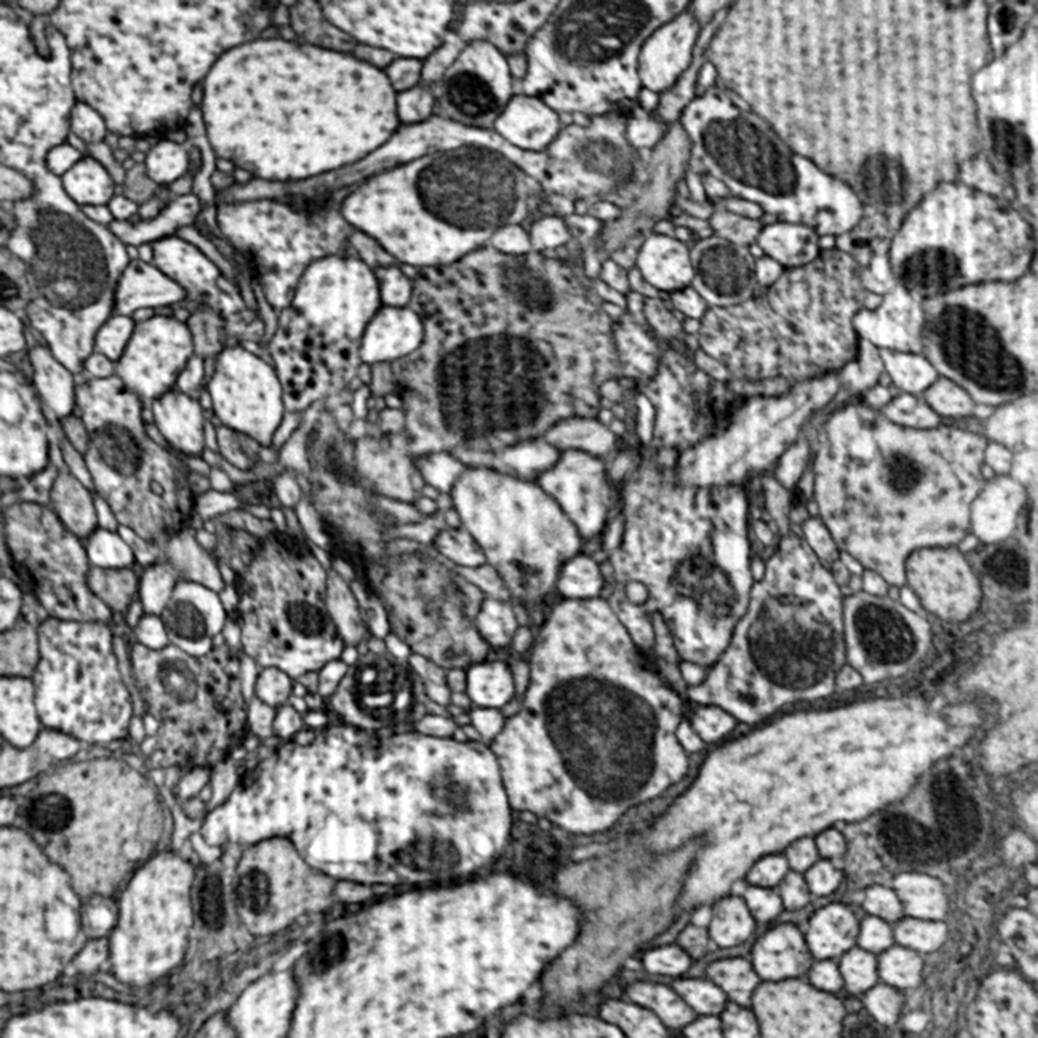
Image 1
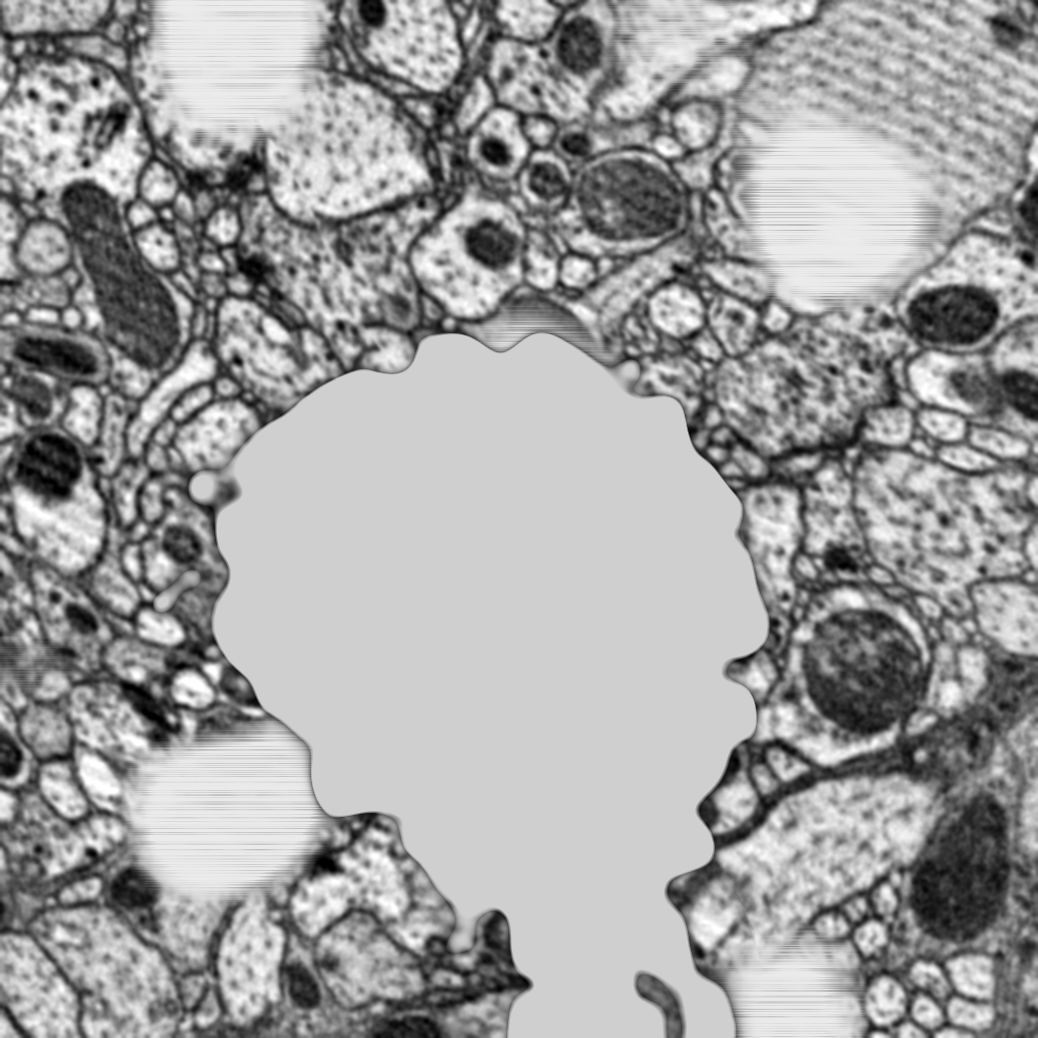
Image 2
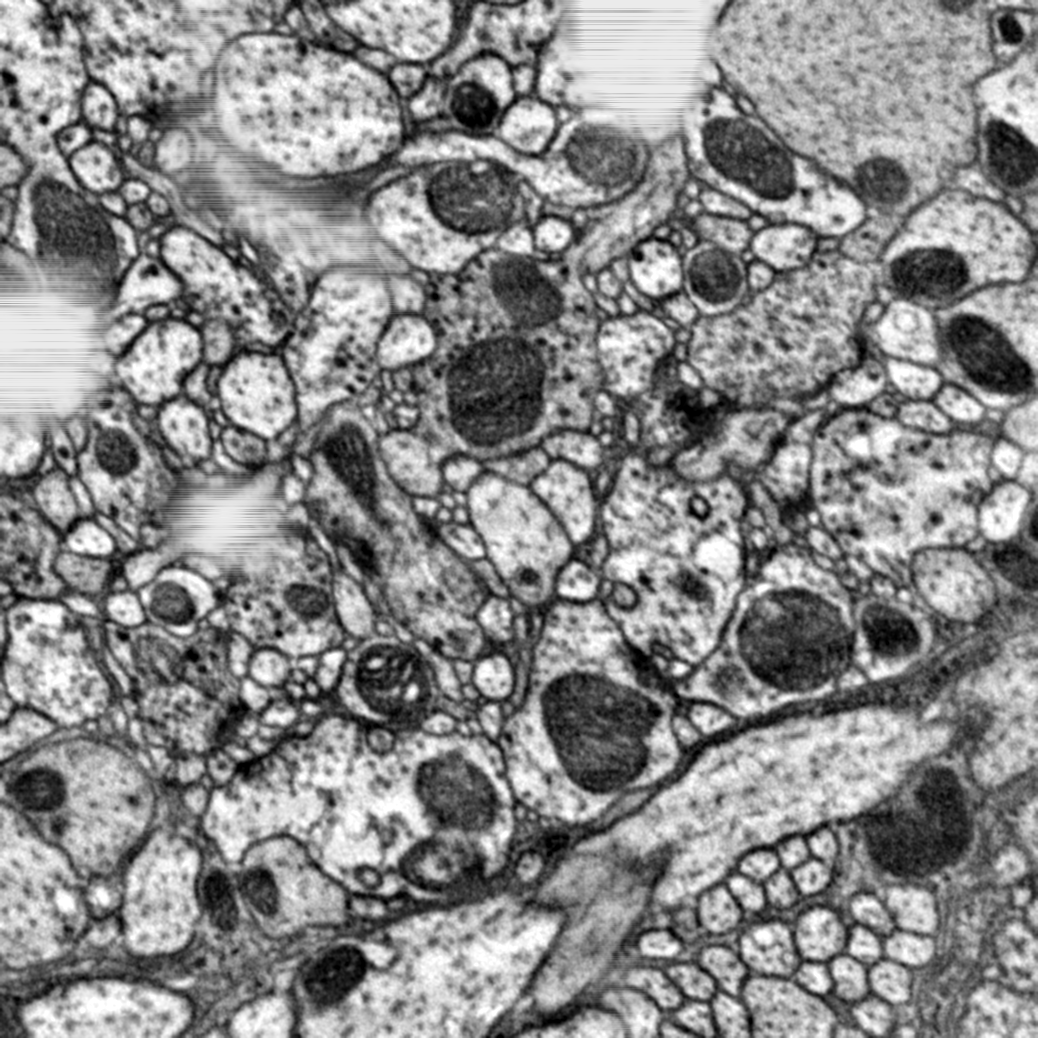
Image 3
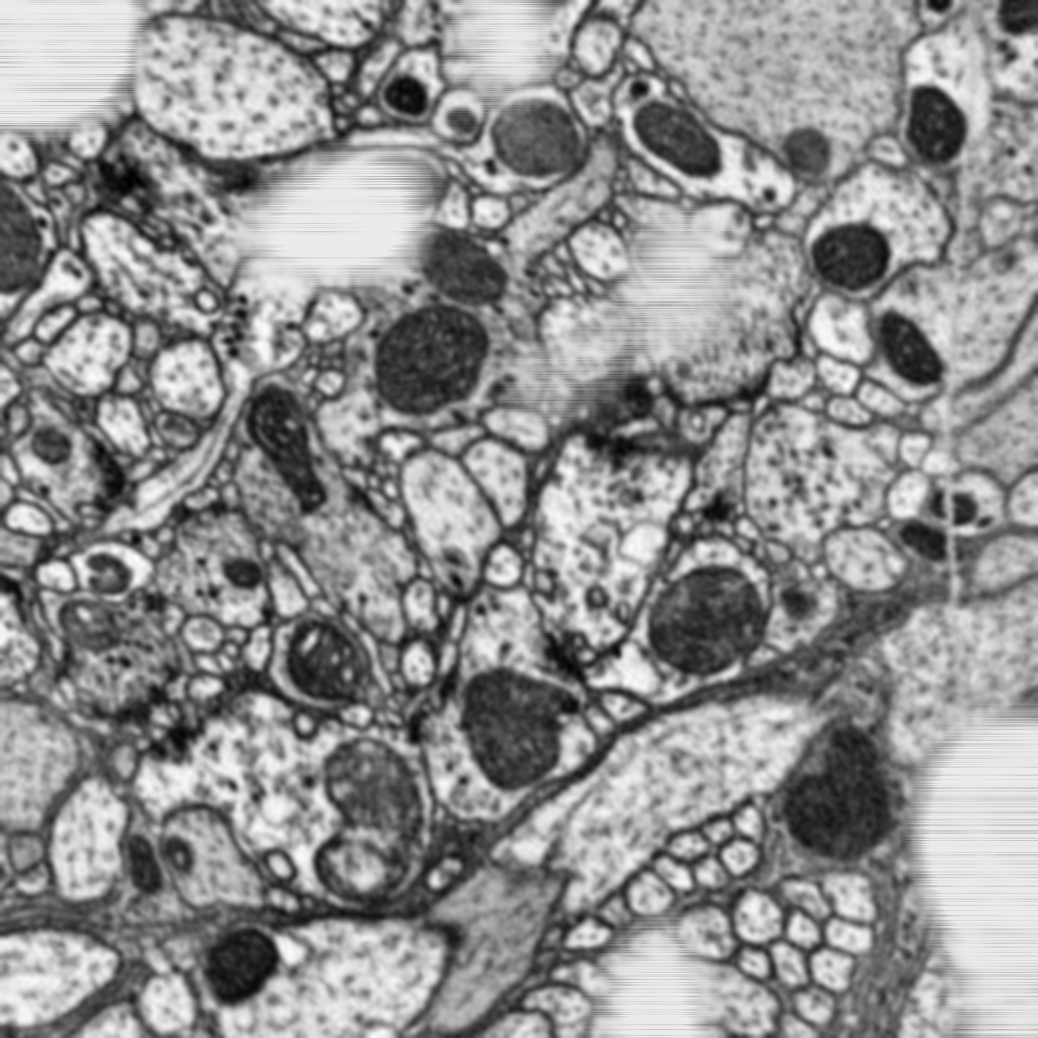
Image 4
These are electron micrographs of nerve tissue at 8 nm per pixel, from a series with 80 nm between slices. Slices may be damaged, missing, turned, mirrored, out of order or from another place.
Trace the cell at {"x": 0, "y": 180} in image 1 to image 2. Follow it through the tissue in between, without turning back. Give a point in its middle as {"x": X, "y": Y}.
{"x": 45, "y": 248}

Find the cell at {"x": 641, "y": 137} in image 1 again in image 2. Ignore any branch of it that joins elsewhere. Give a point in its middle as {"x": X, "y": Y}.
{"x": 696, "y": 170}

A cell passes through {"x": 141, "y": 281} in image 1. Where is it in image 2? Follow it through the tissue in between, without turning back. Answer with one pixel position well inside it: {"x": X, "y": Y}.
{"x": 199, "y": 364}

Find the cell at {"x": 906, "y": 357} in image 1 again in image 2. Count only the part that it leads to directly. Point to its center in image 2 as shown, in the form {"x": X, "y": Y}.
{"x": 947, "y": 427}

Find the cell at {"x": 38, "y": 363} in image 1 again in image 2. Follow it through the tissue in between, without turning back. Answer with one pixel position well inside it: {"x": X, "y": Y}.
{"x": 127, "y": 483}

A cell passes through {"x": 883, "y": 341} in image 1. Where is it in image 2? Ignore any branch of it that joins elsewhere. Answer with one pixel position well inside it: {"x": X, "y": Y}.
{"x": 957, "y": 383}

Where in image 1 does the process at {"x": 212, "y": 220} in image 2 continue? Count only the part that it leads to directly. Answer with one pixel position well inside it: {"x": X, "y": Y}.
{"x": 167, "y": 163}

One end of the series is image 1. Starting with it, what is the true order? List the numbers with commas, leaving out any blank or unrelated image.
1, 3, 4, 2

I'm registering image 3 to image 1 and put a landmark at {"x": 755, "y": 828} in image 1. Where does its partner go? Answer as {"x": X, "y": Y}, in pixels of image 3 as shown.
{"x": 744, "y": 820}

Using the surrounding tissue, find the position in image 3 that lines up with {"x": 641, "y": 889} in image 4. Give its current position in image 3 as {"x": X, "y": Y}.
{"x": 715, "y": 907}

